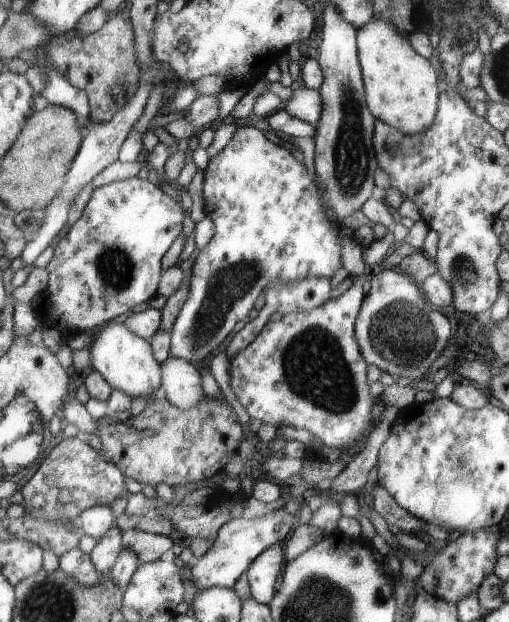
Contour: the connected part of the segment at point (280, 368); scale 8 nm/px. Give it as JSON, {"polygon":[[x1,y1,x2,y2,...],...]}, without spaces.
{"polygon":[[342,227,338,232,340,235,340,247,342,247,342,267,349,273,349,276,353,278,353,284,339,296,334,296,327,301,326,304,320,307,305,311,294,312,282,316,278,321,268,321,266,327,262,330,262,333,248,346,243,349,238,355,230,361,230,386,233,389,233,393,240,401,241,405,246,409,250,418,256,418,262,421,262,423,268,423,275,425,277,428,281,426,294,426,297,428,307,429,312,432,316,438,320,438,326,445,330,447,342,448,347,452,347,459,355,456,358,452,361,452,364,448,367,448,369,441,371,440,371,433,373,429,379,424,381,413,388,407,387,403,380,402,375,397,372,397,370,393,370,383,368,383,368,362,364,359,361,347,356,335,356,322,359,319,360,310,363,307,364,300,367,293,364,291,364,279,363,274,369,274,370,269,361,260,362,248,354,239,354,231,349,227]]}

